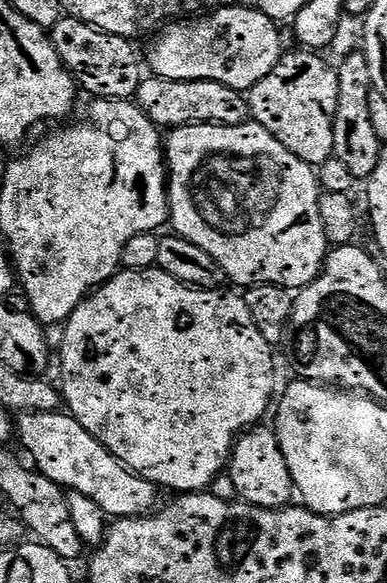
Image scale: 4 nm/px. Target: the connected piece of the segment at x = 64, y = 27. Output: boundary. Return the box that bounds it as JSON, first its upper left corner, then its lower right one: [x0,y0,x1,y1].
[52,17,144,100]

